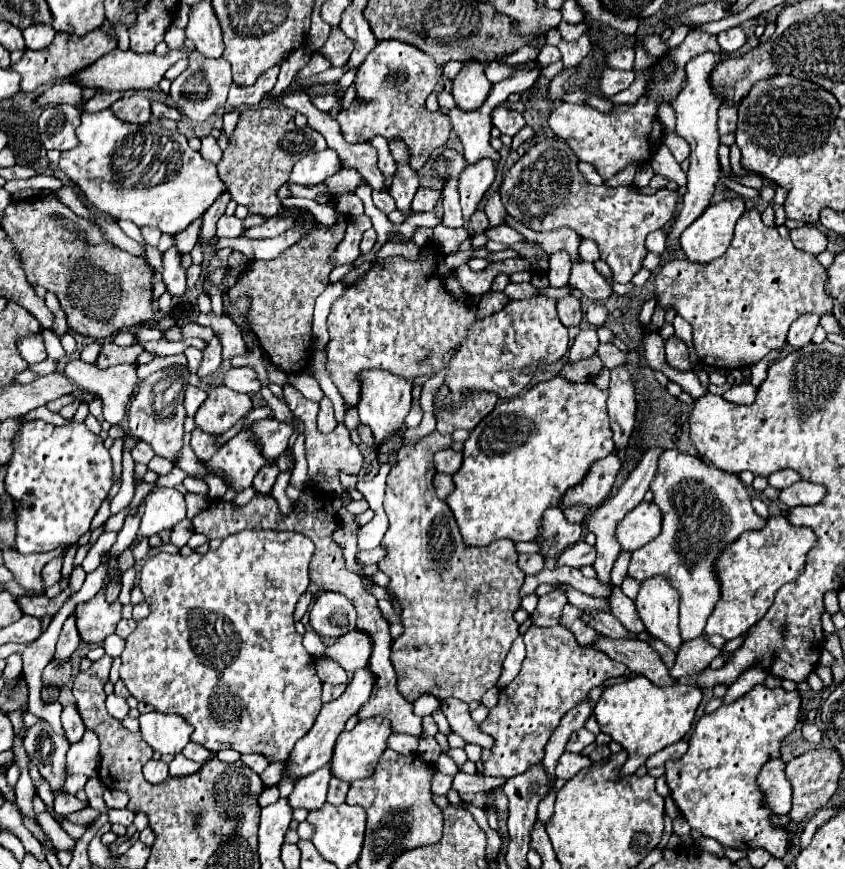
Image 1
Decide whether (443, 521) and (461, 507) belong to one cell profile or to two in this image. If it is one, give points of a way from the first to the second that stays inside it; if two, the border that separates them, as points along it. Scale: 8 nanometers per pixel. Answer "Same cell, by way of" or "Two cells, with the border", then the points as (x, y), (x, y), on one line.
Two cells, with the border (446, 501), (453, 513), (454, 519), (457, 521), (464, 545), (468, 547), (488, 546), (502, 539), (509, 539), (516, 543)

